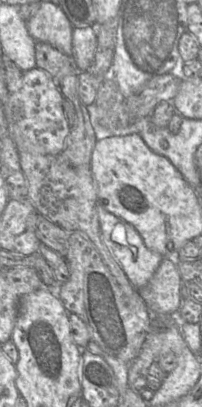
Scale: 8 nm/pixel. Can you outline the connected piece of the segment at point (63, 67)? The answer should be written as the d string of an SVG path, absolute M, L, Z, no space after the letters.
M36 43L35 58L36 67L46 71L58 83L67 75L79 74L72 58L48 43Z

